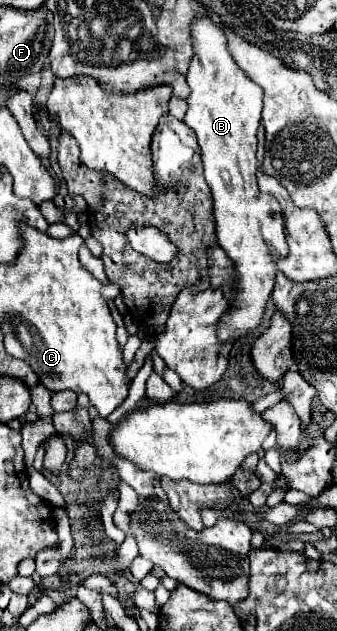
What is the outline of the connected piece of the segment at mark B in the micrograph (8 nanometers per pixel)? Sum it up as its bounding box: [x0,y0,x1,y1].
[184,18,288,346]

